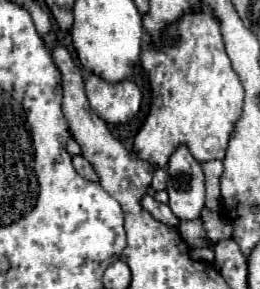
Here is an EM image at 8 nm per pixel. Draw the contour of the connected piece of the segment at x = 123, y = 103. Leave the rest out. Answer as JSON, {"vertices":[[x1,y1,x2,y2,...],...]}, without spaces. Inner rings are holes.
{"vertices":[[89,74,85,90,93,112,109,124,125,124,139,112,141,92,133,80,111,84,97,74]]}

